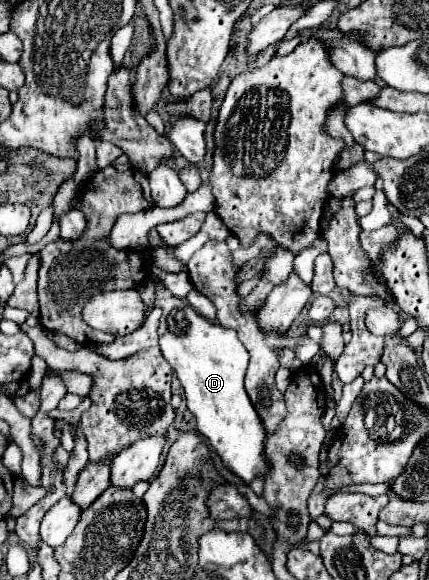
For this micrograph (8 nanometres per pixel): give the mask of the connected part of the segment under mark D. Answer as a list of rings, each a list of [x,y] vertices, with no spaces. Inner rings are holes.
[[[187,308],[187,314],[173,314],[171,318],[169,316],[171,314],[167,314],[167,332],[159,334],[159,346],[185,390],[185,402],[197,420],[197,430],[221,456],[223,464],[247,484],[255,476],[265,476],[265,432],[243,388],[243,378],[249,362],[247,350],[243,348],[235,332],[203,318],[193,308]]]

